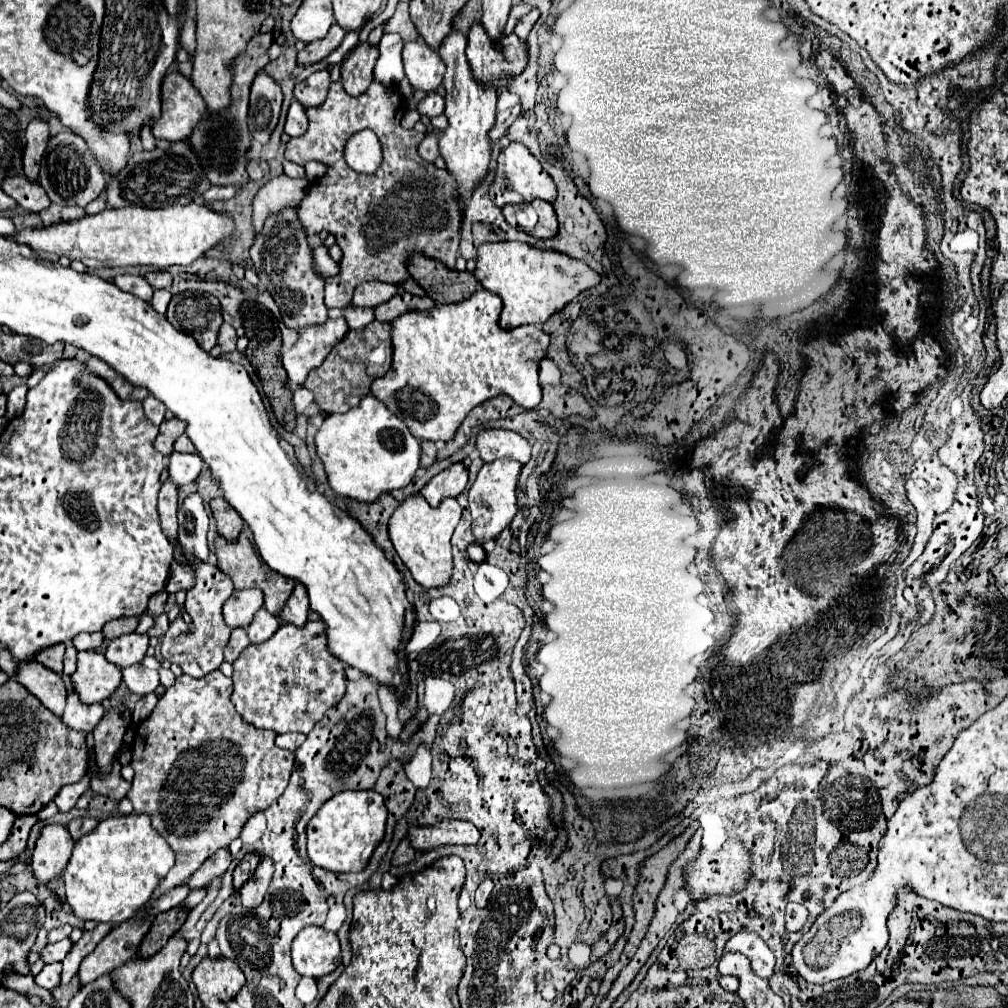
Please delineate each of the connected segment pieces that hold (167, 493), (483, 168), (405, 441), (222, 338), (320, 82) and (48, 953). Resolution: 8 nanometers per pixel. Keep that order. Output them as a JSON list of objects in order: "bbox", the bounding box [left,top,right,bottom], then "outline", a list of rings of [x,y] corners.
[{"bbox":[159,481,183,551],"outline":[[[165,481],[163,487],[161,487],[159,515],[161,515],[163,533],[167,535],[167,539],[171,541],[173,547],[183,551],[179,541],[177,541],[177,485],[173,485],[171,481]]]},{"bbox":[439,29,497,195],"outline":[[[453,29],[439,47],[439,55],[447,65],[443,87],[445,87],[445,115],[449,117],[449,125],[441,135],[439,151],[441,157],[447,161],[449,171],[459,183],[459,195],[463,195],[467,189],[473,189],[473,185],[487,175],[487,165],[491,157],[489,155],[491,139],[487,133],[495,123],[495,103],[497,103],[497,89],[493,85],[483,85],[473,77],[471,65],[465,57],[465,47],[467,47],[467,35],[457,29]]]},{"bbox":[315,395,421,503],"outline":[[[373,395],[363,397],[361,403],[357,407],[351,407],[347,413],[327,415],[315,435],[315,449],[325,465],[333,491],[363,503],[373,503],[383,493],[407,487],[419,467],[419,455],[421,455],[419,441],[409,433],[407,425],[397,415],[393,415],[385,405],[381,405]]]},{"bbox":[217,323,237,353],"outline":[[[223,323],[221,329],[219,329],[219,339],[217,339],[219,347],[221,347],[221,353],[231,353],[235,351],[235,343],[237,343],[237,335],[235,335],[235,329],[229,325],[229,323]]]},{"bbox":[295,71,331,109],"outline":[[[317,71],[313,75],[309,75],[305,81],[295,85],[295,99],[307,109],[307,107],[317,107],[327,99],[327,91],[329,91],[331,79],[329,79],[329,71]]]},{"bbox":[39,939,73,963],"outline":[[[63,939],[63,941],[57,941],[57,943],[49,943],[49,945],[45,945],[45,947],[39,951],[39,959],[41,959],[43,963],[61,961],[61,959],[67,955],[67,951],[69,951],[71,945],[73,945],[73,943],[71,943],[69,939]]]}]

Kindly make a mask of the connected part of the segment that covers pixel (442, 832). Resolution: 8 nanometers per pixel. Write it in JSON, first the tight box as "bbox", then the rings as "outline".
{"bbox":[409,819,479,851],"outline":[[[443,819],[437,825],[427,825],[427,827],[409,827],[409,841],[415,849],[427,851],[439,845],[475,845],[479,839],[479,829],[461,819]]]}

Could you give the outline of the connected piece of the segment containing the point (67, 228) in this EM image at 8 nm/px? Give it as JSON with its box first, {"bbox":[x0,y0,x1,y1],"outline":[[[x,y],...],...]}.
{"bbox":[13,203,233,269],"outline":[[[199,203],[167,205],[159,209],[147,207],[121,207],[105,209],[97,215],[85,215],[67,223],[53,223],[47,227],[27,227],[17,231],[13,239],[31,247],[35,253],[51,253],[85,263],[89,269],[99,267],[129,267],[151,265],[167,269],[169,265],[191,265],[209,247],[221,243],[233,229],[229,215],[213,213]]]}

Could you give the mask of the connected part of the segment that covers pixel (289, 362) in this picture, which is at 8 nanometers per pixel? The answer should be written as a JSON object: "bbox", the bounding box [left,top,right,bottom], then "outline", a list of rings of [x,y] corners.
{"bbox":[283,319,349,385],"outline":[[[327,319],[323,325],[309,325],[299,333],[297,343],[283,355],[283,365],[287,369],[289,381],[303,385],[305,375],[317,363],[323,363],[325,355],[333,349],[337,341],[347,335],[349,327],[347,321],[341,319]]]}

